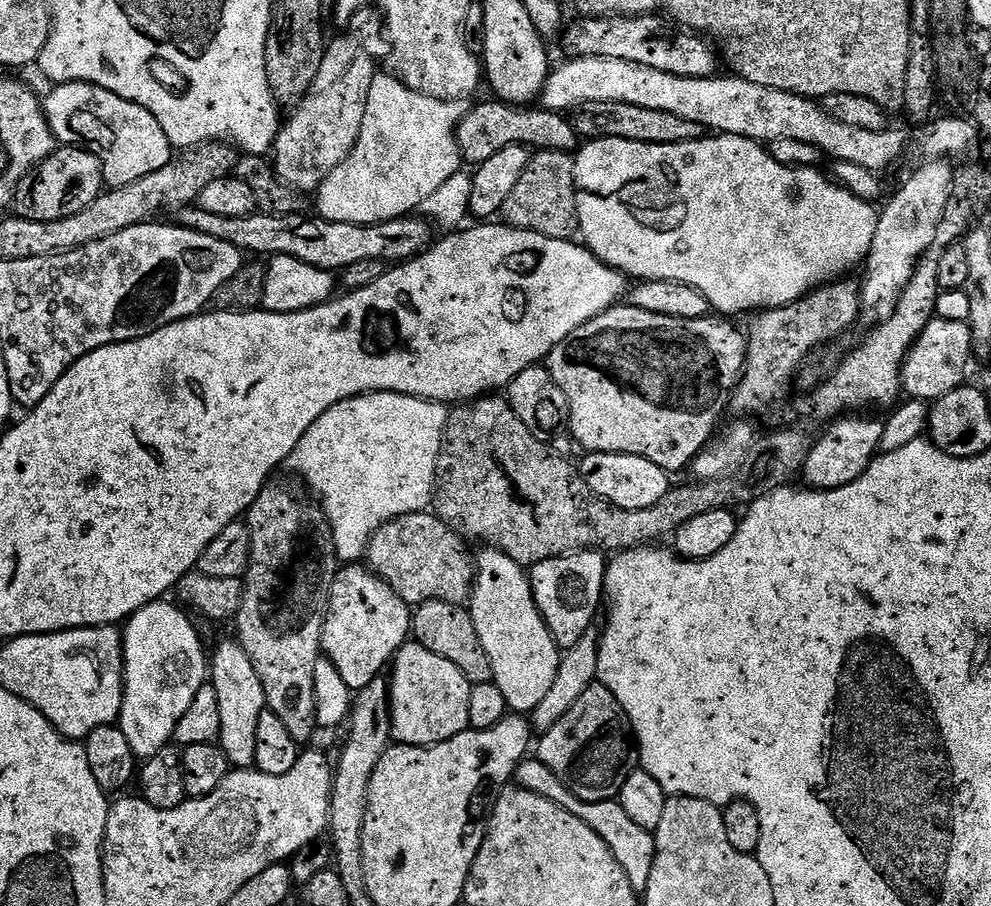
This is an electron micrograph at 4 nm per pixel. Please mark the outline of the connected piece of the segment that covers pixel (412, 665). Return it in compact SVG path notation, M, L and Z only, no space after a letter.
M409 642L396 651L391 672L392 738L395 743L429 748L469 731L472 684L454 662L446 662L446 658L434 654L434 650Z

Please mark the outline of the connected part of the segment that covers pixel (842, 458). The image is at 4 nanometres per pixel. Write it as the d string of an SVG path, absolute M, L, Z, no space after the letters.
M848 414L843 418L837 419L835 422L829 423L828 428L824 432L821 440L817 439L812 445L810 454L804 463L802 480L809 489L819 490L821 492L829 492L831 488L841 488L850 482L854 482L862 475L866 469L872 465L880 452L880 439L884 430L883 419L871 420L868 414Z

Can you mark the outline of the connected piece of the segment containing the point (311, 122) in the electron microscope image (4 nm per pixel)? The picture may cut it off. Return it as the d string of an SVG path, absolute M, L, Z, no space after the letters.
M361 8L354 14L349 36L340 36L324 49L322 66L314 86L306 98L294 110L293 116L283 123L274 145L274 171L283 183L305 194L315 193L324 179L354 150L362 130L362 118L366 118L366 102L370 98L370 86L378 75L376 60L368 49L368 36L381 35L382 16L377 9Z

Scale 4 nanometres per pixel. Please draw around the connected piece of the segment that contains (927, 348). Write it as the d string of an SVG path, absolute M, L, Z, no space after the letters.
M933 318L904 360L901 387L911 399L935 402L951 390L963 387L972 357L972 332L967 321L946 322Z

